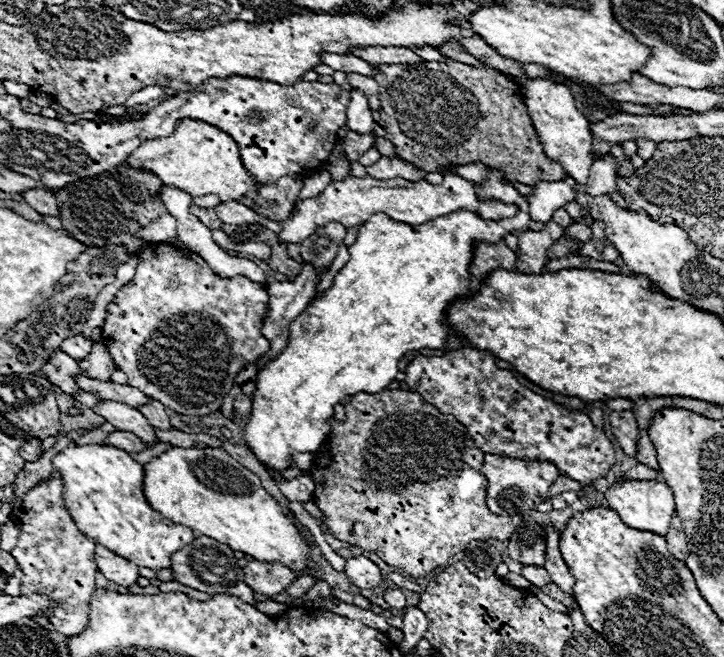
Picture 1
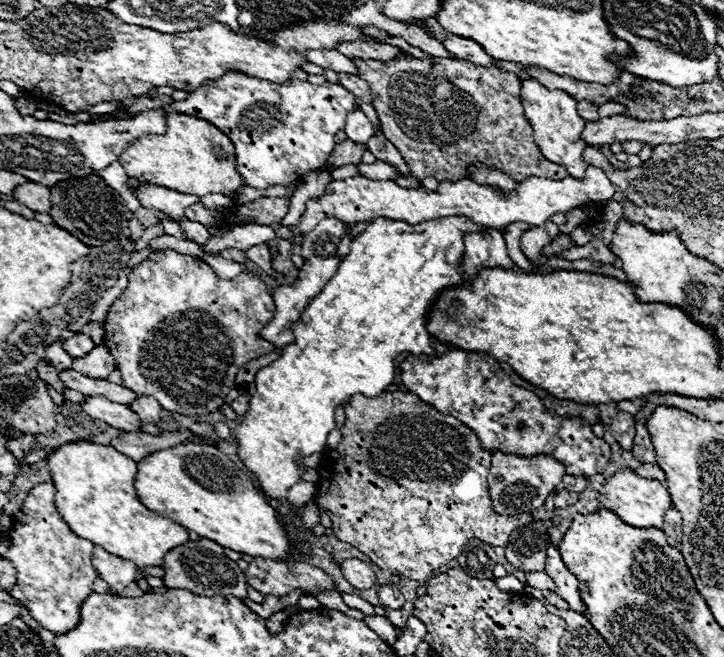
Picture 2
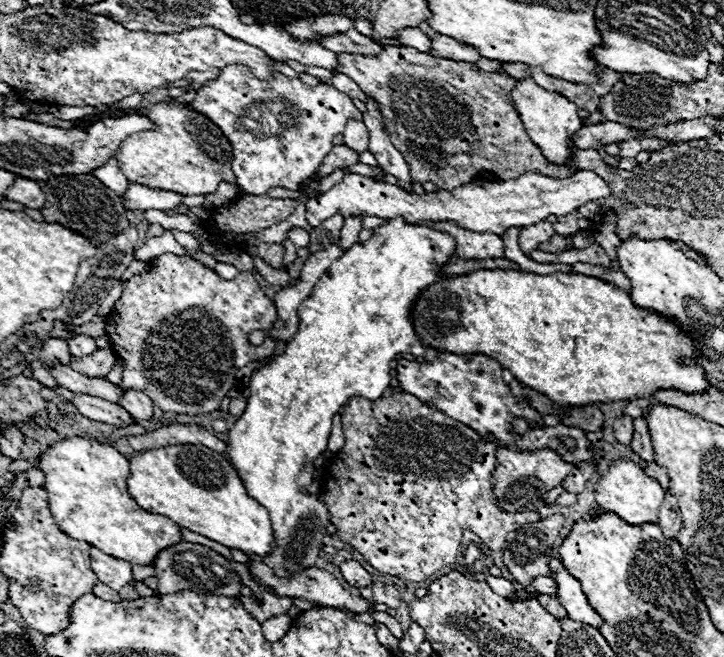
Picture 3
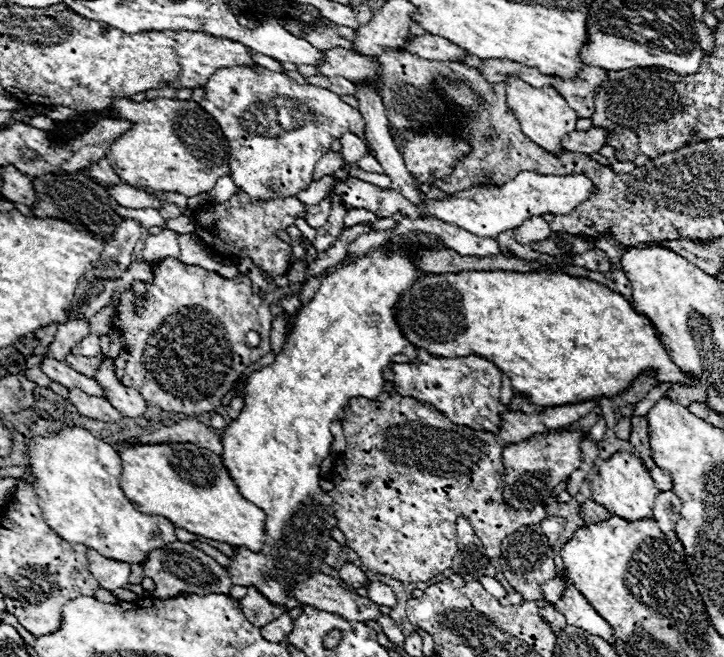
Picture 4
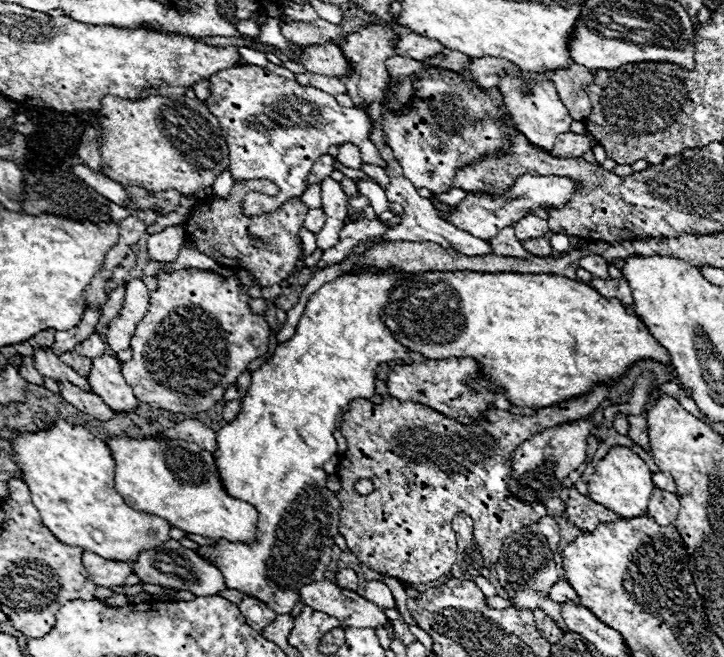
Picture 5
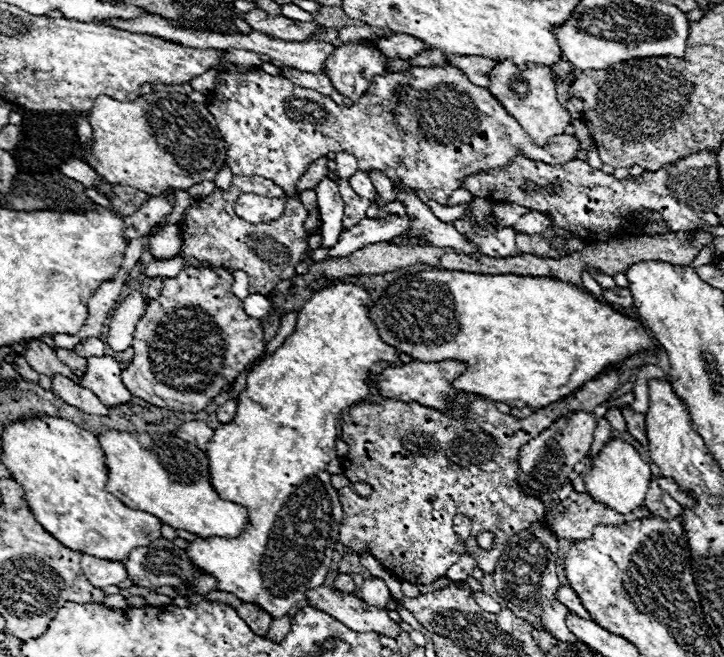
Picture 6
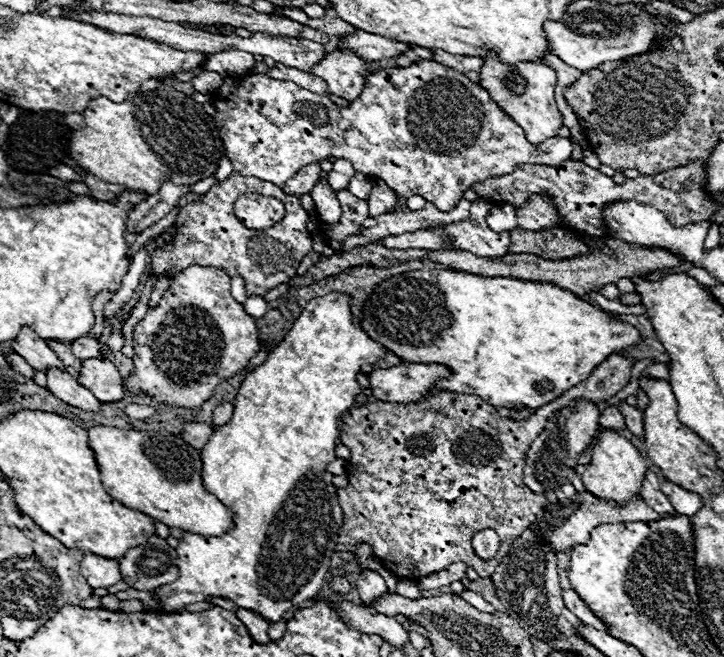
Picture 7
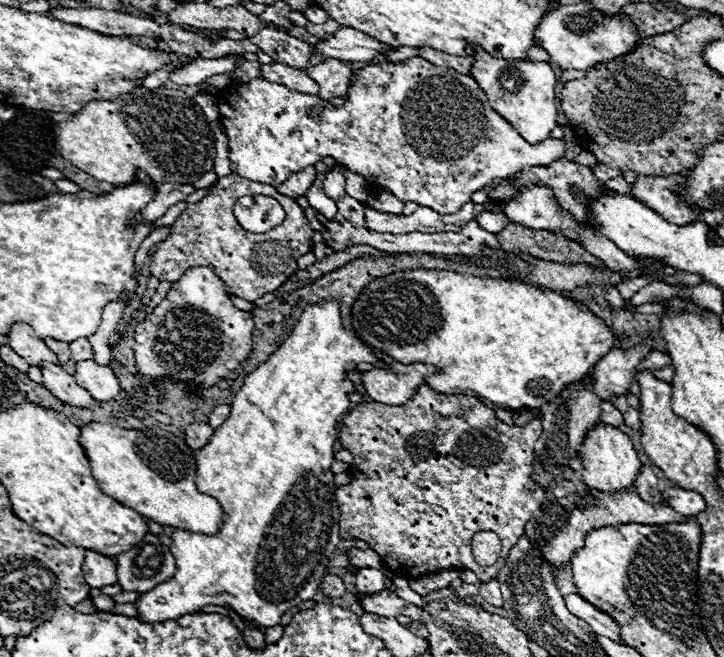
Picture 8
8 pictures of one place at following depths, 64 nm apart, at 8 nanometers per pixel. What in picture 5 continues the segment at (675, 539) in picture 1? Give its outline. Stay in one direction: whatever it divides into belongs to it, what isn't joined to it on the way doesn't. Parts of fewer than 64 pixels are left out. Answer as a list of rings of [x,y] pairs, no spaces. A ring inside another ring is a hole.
[[[660,488],[652,490],[650,502],[648,502],[648,516],[656,518],[660,526],[674,524],[678,510],[680,510],[680,500],[674,494],[668,494],[666,490],[660,490]]]

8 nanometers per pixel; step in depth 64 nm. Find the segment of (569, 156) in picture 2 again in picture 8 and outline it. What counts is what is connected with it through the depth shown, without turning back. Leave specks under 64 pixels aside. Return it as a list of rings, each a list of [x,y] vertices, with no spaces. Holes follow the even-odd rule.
[[[476,50],[472,54],[474,64],[470,68],[470,76],[478,82],[478,86],[488,94],[492,108],[510,122],[528,142],[546,140],[550,130],[556,126],[556,76],[550,64],[532,62],[532,60],[504,60],[486,54],[484,50]]]

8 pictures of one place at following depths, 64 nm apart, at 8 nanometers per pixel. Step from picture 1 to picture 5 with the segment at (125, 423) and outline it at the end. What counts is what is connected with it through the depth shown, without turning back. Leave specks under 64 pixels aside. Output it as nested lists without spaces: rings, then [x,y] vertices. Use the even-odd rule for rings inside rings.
[[[60,380],[60,396],[68,402],[72,402],[72,406],[76,406],[78,410],[94,416],[94,418],[112,418],[114,412],[110,406],[104,404],[104,400],[100,396],[96,396],[94,392],[84,392],[82,388],[74,386],[72,382]]]

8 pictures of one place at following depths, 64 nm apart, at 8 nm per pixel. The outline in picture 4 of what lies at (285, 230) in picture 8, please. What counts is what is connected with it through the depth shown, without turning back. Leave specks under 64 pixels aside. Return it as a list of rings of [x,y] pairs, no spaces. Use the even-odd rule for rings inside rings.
[[[236,190],[236,194],[222,204],[206,204],[196,210],[194,234],[218,256],[226,258],[250,258],[260,272],[270,278],[284,276],[292,266],[292,246],[276,236],[278,230],[286,230],[296,224],[296,218],[304,218],[306,206],[298,198],[276,198],[268,202],[250,202],[244,190]]]

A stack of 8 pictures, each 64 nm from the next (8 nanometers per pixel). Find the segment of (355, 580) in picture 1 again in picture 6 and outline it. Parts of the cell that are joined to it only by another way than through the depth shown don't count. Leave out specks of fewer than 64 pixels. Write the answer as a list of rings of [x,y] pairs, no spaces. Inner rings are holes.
[[[340,574],[336,580],[334,580],[334,588],[340,590],[340,592],[354,592],[356,590],[356,584],[352,582],[352,578],[348,574]]]

